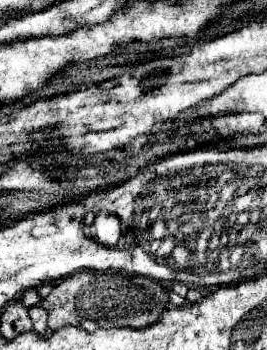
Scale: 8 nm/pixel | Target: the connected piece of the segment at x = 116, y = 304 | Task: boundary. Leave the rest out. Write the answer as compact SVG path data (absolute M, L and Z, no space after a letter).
M79 271L61 279L55 289L43 299L43 309L47 309L47 327L53 331L65 325L81 327L85 331L111 327L145 329L157 323L167 307L169 295L167 287L161 281L117 271Z

